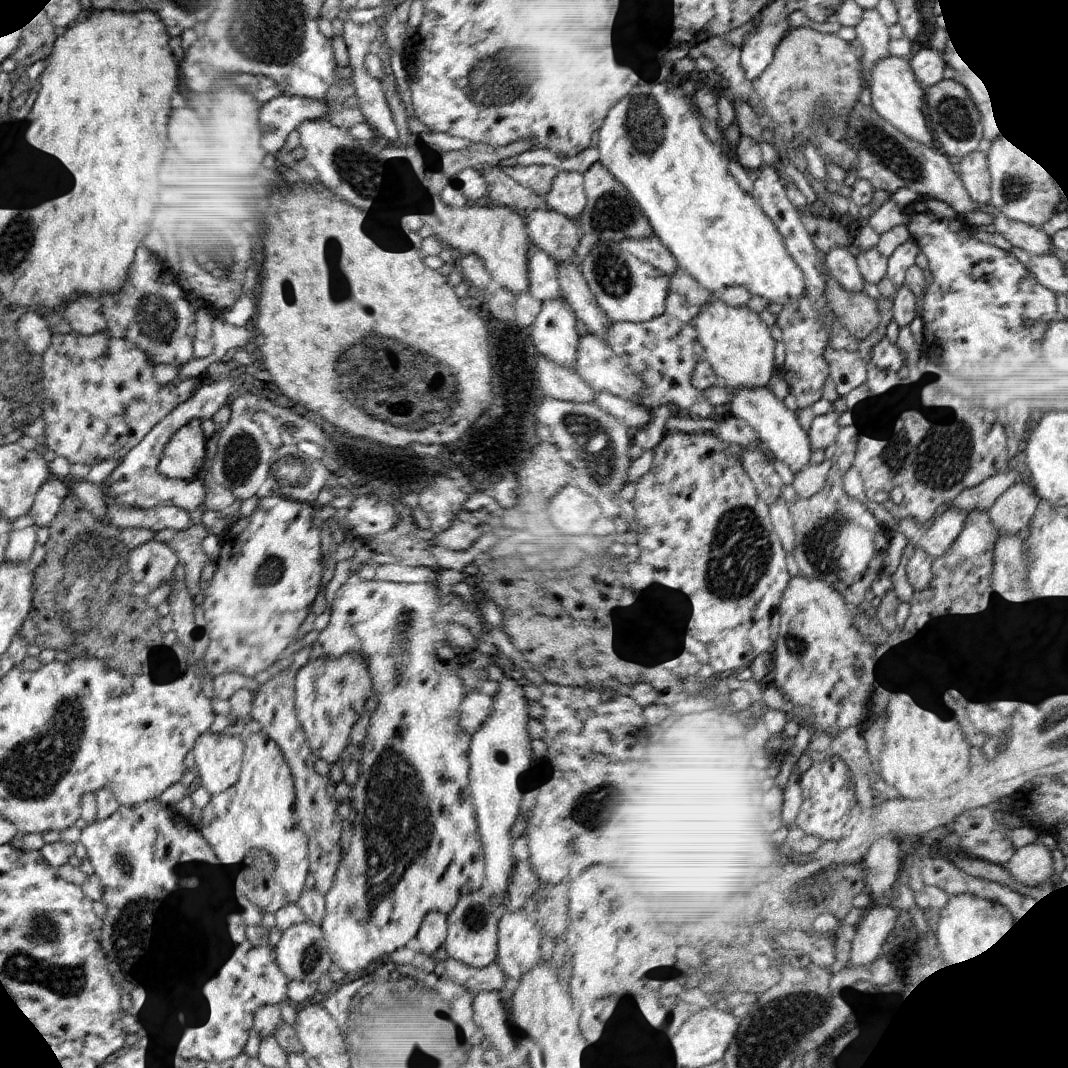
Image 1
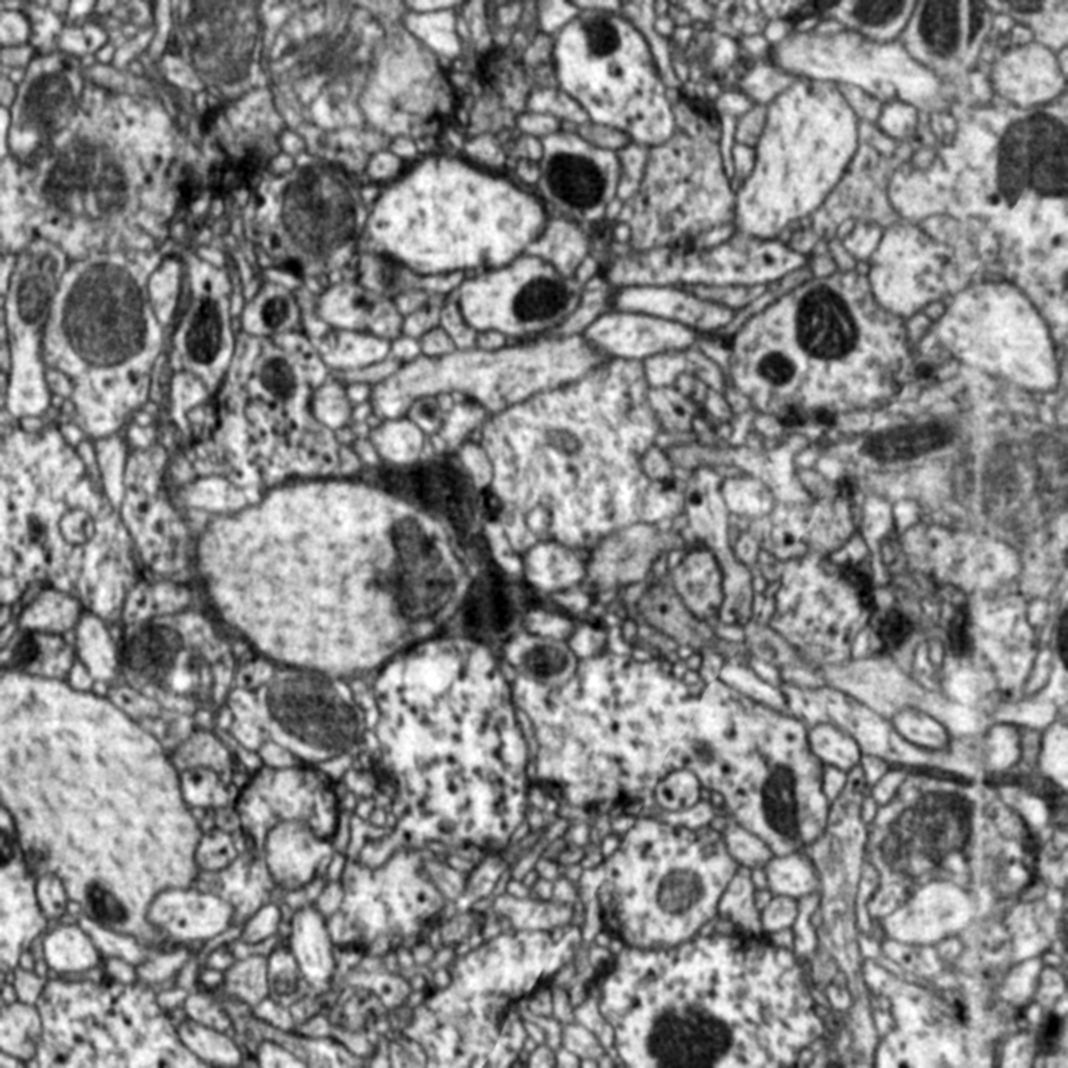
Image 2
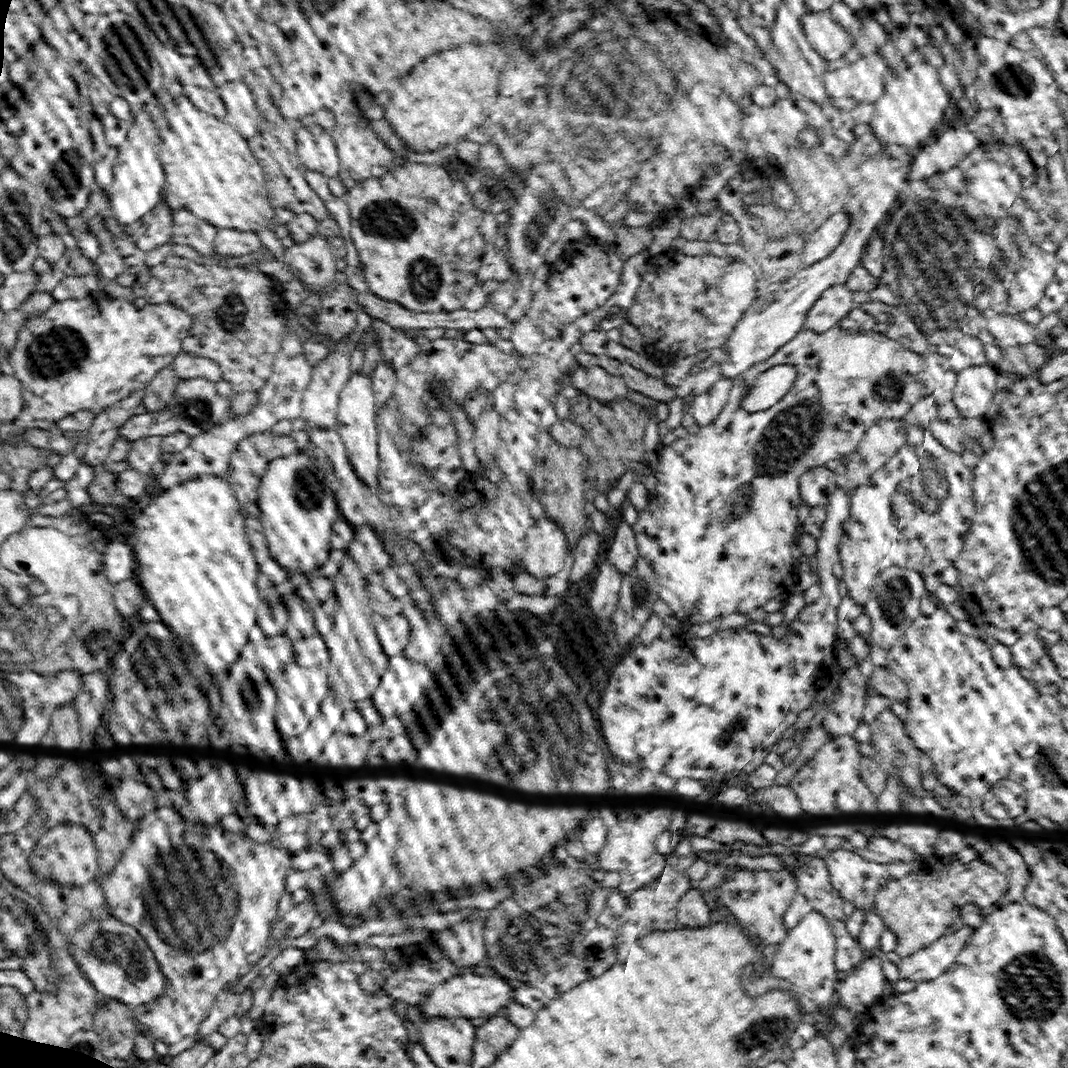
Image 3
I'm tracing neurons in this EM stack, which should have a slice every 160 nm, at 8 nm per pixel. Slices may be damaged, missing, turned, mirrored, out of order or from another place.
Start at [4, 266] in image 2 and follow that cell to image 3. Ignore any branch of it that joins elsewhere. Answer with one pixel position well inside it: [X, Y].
[118, 1024]

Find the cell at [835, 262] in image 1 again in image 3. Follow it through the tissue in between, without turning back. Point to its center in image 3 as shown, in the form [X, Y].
[144, 456]

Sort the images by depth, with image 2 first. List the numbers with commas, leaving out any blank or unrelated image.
2, 3, 1

